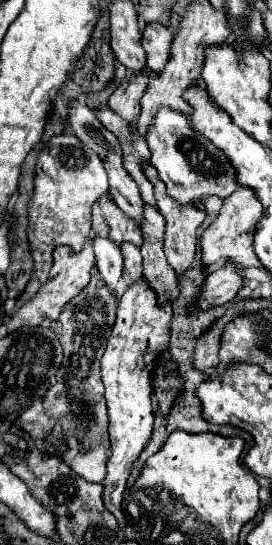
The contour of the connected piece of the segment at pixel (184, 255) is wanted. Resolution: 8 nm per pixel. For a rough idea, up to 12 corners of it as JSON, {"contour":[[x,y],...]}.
{"contour":[[144,166],[166,218],[164,252],[178,278],[190,270],[198,250],[200,204],[178,204]]}

